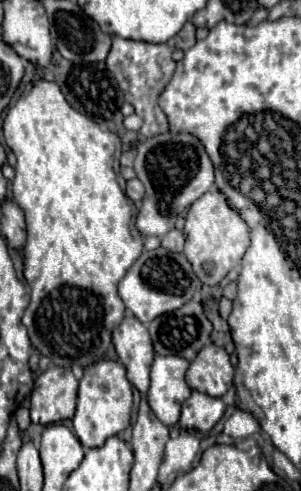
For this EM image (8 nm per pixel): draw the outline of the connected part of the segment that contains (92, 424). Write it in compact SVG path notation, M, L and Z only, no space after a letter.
M100 360L84 370L84 378L78 388L78 406L72 418L74 432L82 446L98 448L110 436L116 436L130 424L132 412L132 386L126 378L126 368L114 360Z

